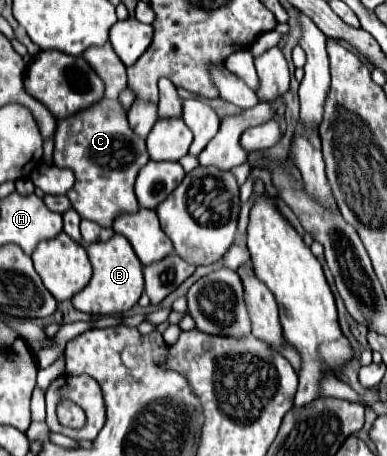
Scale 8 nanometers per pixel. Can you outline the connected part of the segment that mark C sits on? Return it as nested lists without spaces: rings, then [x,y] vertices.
[[[104,98],[86,110],[58,120],[54,136],[54,164],[70,168],[76,174],[70,202],[80,218],[110,228],[120,214],[134,214],[138,210],[134,180],[148,160],[146,144],[130,130],[126,112],[118,100]]]

